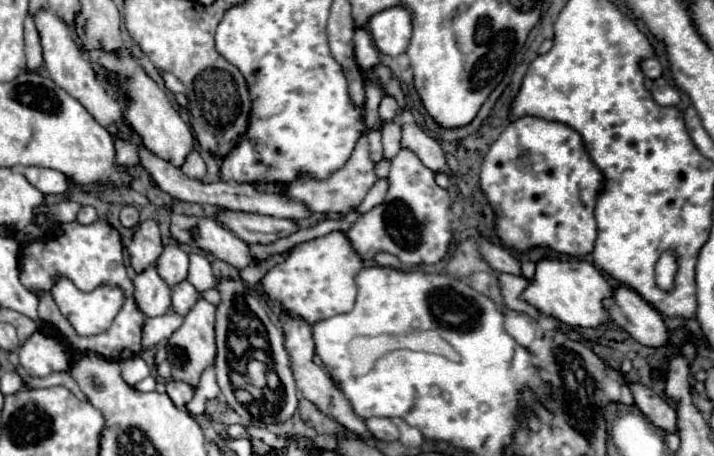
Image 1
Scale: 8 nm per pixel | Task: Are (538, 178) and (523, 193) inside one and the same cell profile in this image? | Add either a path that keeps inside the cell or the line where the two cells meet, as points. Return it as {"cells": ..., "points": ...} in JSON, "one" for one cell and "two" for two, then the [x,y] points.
{"cells":"one","points":[[530,187]]}

